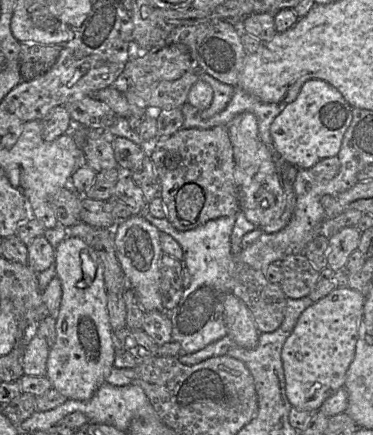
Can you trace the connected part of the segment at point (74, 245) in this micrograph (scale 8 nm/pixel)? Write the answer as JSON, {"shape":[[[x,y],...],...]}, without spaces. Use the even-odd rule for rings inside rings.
{"shape":[[[66,237],[55,248],[56,277],[61,281],[62,299],[55,323],[56,338],[49,349],[47,373],[52,388],[67,399],[89,400],[114,367],[114,332],[107,312],[107,291],[104,284],[104,267],[97,252],[81,238]]]}

